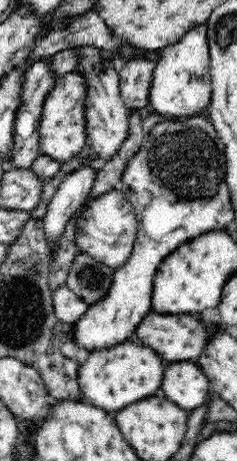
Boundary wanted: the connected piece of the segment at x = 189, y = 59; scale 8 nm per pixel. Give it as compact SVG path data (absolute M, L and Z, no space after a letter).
M206 25L190 29L180 43L164 47L152 76L149 105L155 113L165 118L188 117L208 110L211 101L211 75L209 45L206 43Z

